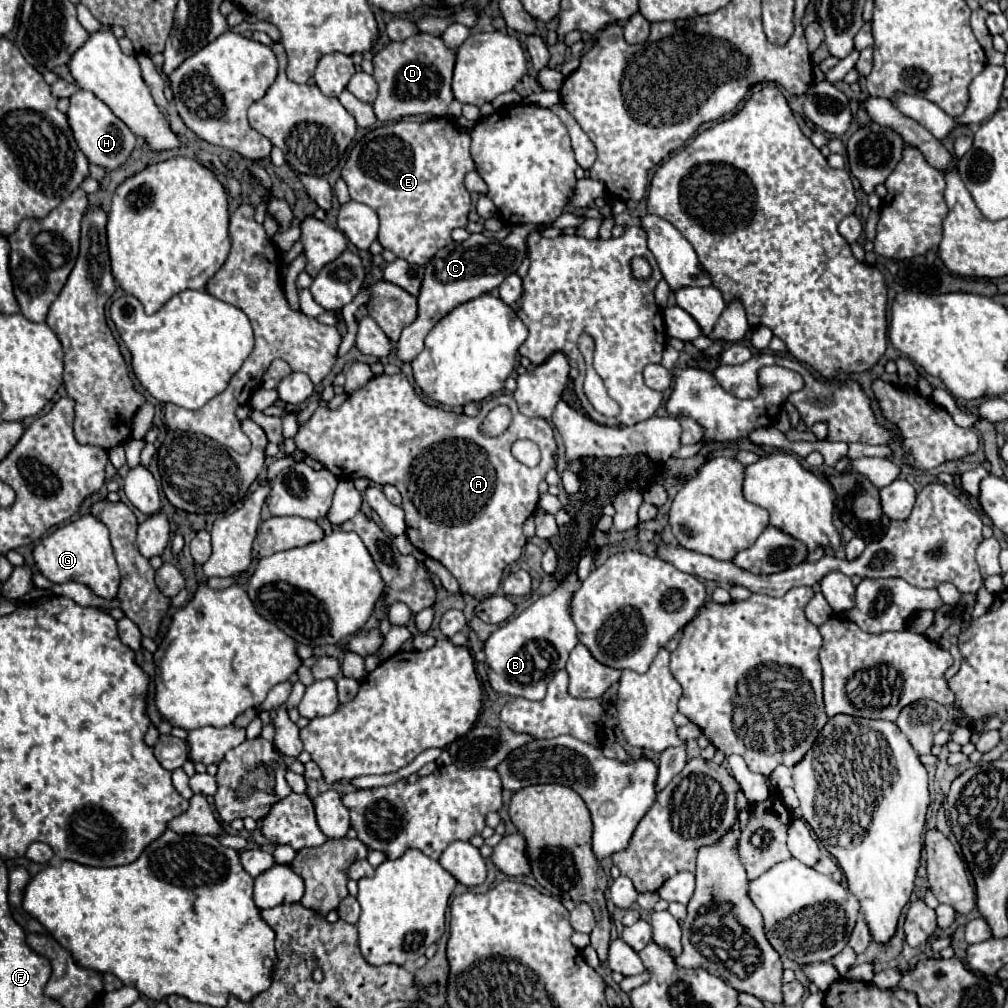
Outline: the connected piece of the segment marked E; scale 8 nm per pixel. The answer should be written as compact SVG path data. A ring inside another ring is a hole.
M447 117L431 119L425 123L387 123L377 129L371 129L363 139L355 143L341 171L341 177L349 187L351 199L369 205L379 215L379 243L383 245L383 249L393 251L397 257L409 263L425 265L439 249L447 247L453 241L453 229L467 225L471 197L463 185L463 177L465 173L475 169L475 163L469 153L469 143L469 133L459 131L455 123Z

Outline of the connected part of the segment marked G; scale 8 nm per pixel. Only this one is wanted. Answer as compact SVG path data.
M83 515L77 521L71 521L43 537L37 543L33 557L39 571L53 583L77 581L81 585L87 585L97 597L103 599L113 599L117 595L119 569L109 541L109 529L93 515Z

